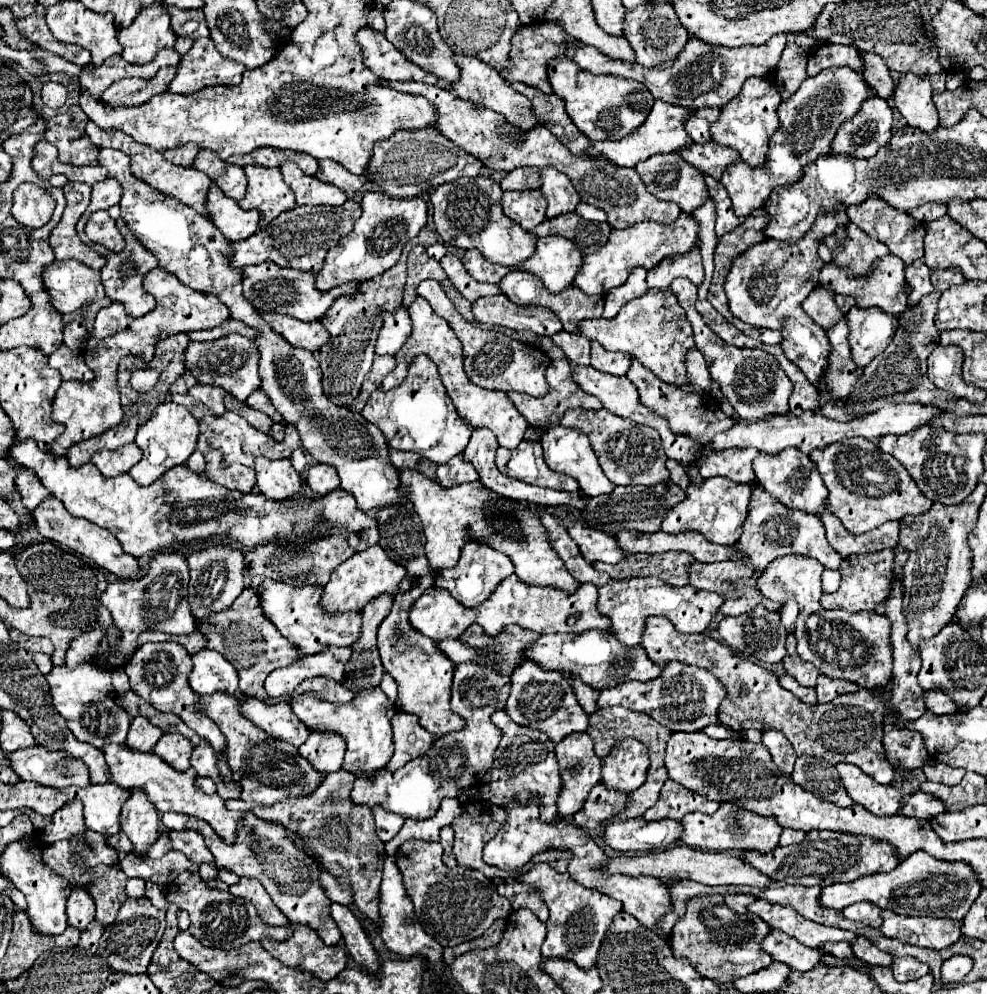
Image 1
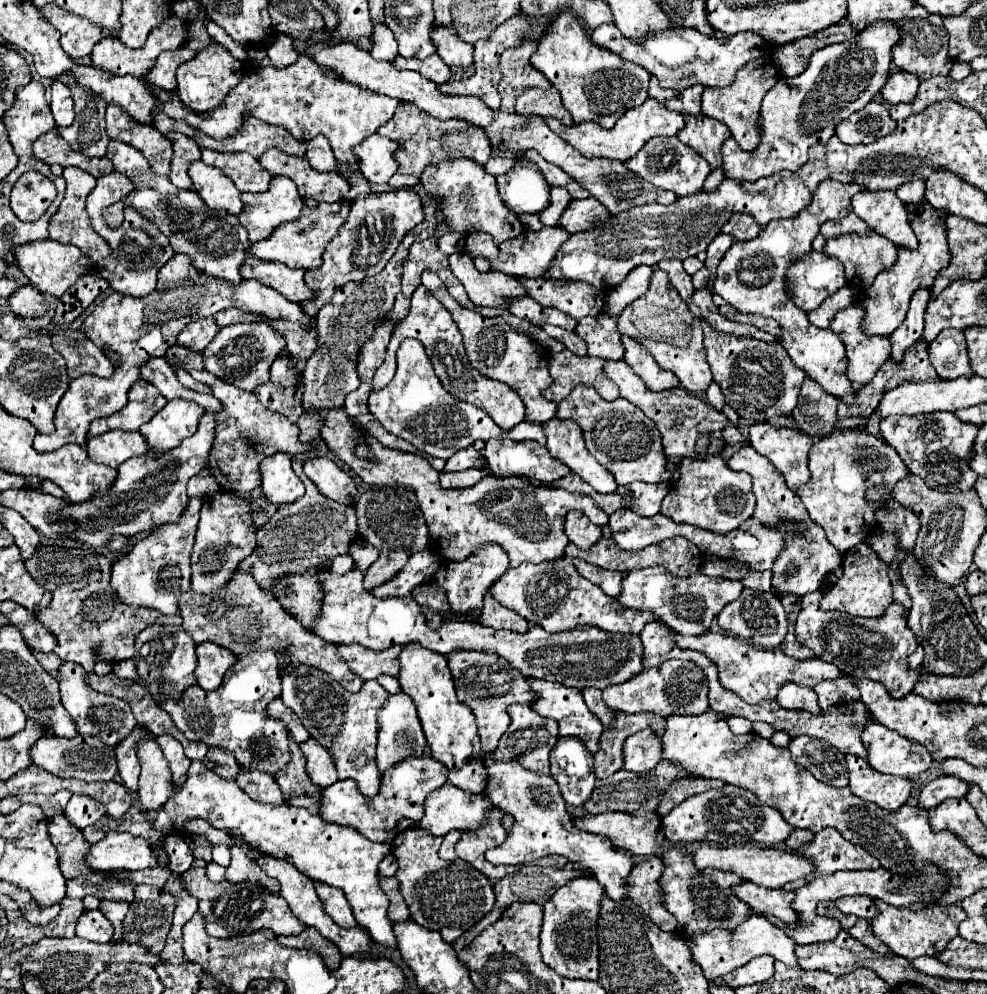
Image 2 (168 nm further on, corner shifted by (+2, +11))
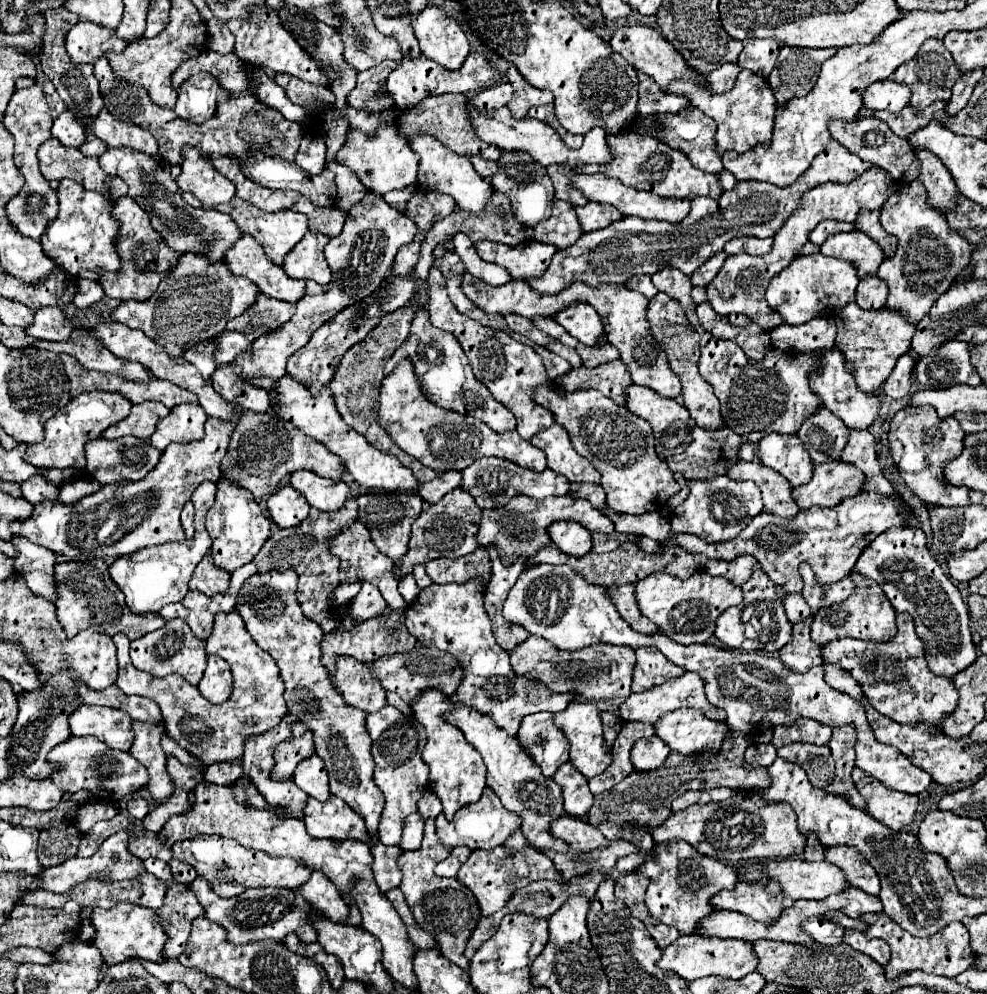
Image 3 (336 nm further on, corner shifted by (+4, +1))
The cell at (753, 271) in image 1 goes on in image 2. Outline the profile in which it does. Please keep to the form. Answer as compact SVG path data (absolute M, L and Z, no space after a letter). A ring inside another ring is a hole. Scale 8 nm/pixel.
M833 179L819 183L811 205L803 209L797 217L775 219L767 227L763 227L763 233L759 233L759 237L751 241L735 241L721 259L713 283L715 293L721 295L737 311L773 317L781 325L781 343L789 353L791 361L799 369L803 369L813 381L817 381L829 395L845 399L847 405L853 403L855 391L845 375L847 369L845 345L831 329L819 329L813 323L809 323L807 313L793 303L789 295L787 269L791 269L803 255L813 251L811 243L819 235L819 227L825 221L843 219L853 211L849 201L859 191L863 191L863 187L857 183L843 185Z

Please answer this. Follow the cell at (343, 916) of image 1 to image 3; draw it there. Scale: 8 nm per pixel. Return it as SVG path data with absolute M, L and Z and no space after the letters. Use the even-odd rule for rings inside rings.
M313 871L311 879L299 891L319 913L323 913L333 923L343 923L347 919L347 903L341 899L341 893L337 887L333 887L331 879L325 879L321 871Z

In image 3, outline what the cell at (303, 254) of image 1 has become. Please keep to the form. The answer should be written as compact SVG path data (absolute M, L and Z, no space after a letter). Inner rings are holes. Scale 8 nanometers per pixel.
M307 233L295 249L285 257L285 273L295 279L311 279L319 285L331 283L331 269L323 257L323 247L327 245L327 237L319 233Z

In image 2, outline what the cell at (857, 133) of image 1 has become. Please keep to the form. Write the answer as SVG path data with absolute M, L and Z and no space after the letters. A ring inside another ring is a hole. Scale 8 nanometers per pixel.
M871 101L861 111L851 113L845 121L837 125L837 137L843 143L871 143L883 135L895 131L895 121L889 117L889 109L885 103Z

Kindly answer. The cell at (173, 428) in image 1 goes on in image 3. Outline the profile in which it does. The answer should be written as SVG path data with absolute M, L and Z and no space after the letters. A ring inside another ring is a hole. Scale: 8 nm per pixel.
M185 403L171 409L171 413L157 423L157 431L151 437L151 445L165 451L169 443L191 443L203 439L203 425L207 415L203 407Z

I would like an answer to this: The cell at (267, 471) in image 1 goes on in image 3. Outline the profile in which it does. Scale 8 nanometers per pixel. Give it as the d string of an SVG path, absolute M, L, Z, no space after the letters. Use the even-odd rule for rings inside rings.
M285 485L277 493L273 493L267 501L269 515L279 527L297 527L309 517L309 503L307 499L297 493L293 487Z

